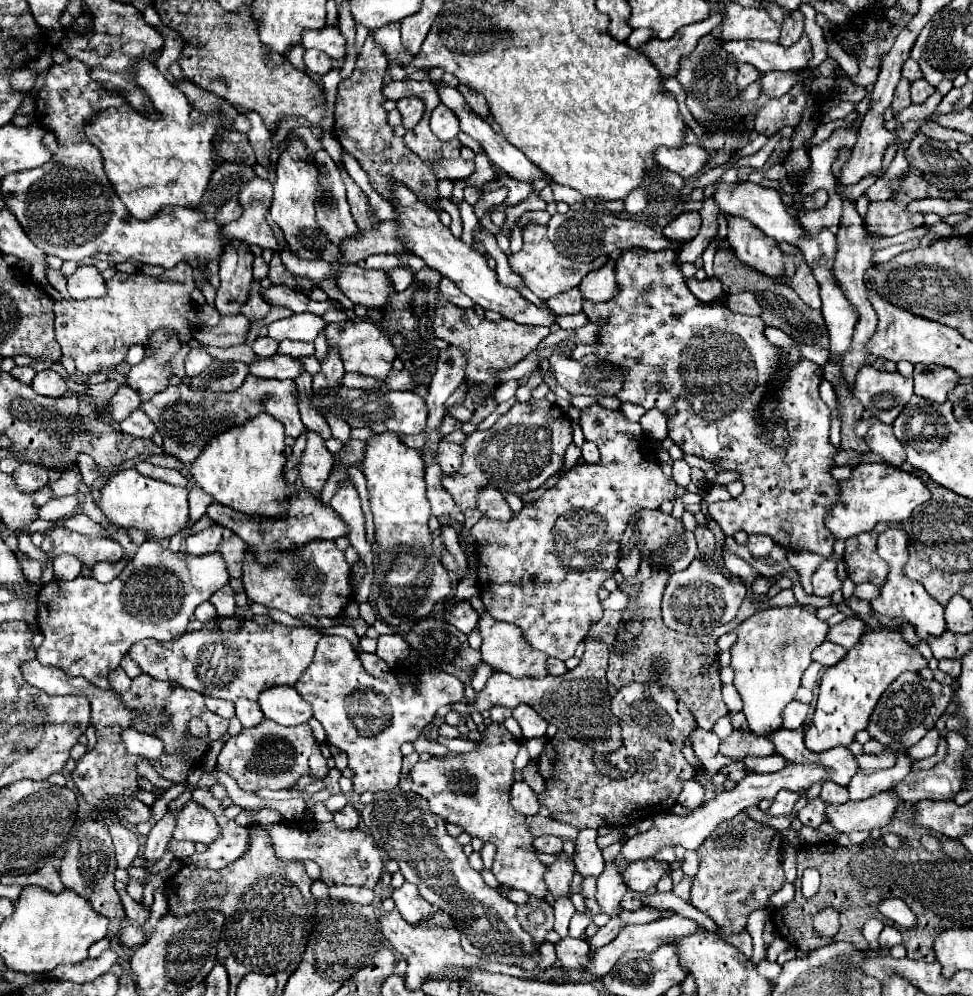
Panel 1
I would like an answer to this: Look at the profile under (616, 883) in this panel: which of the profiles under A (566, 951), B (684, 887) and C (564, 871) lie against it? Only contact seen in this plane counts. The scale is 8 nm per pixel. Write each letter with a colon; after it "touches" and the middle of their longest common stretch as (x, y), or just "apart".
A: apart
B: apart
C: apart

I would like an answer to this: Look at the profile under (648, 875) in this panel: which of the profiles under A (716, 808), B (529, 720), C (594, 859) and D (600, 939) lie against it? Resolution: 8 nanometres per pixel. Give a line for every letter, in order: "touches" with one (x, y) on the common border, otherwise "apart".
A: touches (637, 860)
B: apart
C: apart
D: apart

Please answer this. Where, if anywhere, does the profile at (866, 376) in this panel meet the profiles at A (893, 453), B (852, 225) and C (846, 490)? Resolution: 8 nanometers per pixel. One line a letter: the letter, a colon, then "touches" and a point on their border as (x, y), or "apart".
A: touches (885, 423)
B: touches (855, 378)
C: apart

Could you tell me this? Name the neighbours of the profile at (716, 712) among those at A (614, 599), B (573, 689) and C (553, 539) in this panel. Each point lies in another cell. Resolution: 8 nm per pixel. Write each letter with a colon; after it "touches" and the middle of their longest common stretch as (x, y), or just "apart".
A: touches (613, 609)
B: touches (608, 655)
C: touches (594, 623)

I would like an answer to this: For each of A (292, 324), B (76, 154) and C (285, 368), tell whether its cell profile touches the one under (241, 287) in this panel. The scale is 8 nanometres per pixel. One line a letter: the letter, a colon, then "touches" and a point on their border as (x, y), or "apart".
A: apart
B: touches (225, 250)
C: apart

